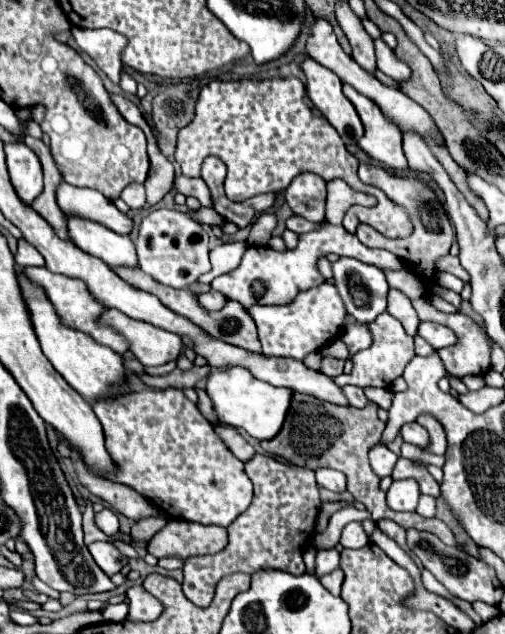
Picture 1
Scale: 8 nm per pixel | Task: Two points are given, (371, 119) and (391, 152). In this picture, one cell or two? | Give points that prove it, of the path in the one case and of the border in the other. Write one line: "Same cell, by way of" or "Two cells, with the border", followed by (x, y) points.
Same cell, by way of (379, 139)

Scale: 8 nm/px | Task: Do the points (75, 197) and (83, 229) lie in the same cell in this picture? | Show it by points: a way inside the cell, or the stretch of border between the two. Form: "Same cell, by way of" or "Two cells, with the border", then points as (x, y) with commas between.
Two cells, with the border (66, 215), (80, 216), (80, 219), (98, 222), (110, 228), (113, 232), (117, 232), (117, 234), (133, 236)

